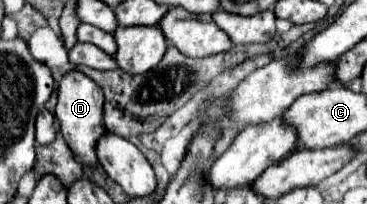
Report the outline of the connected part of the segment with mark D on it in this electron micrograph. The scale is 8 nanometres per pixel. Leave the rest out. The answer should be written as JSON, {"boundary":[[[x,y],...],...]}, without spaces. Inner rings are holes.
{"boundary":[[[71,70],[59,82],[57,94],[59,94],[59,100],[57,100],[55,116],[61,124],[61,134],[65,136],[69,148],[75,152],[75,156],[81,158],[83,164],[95,164],[97,162],[95,144],[97,144],[97,138],[105,132],[105,126],[103,126],[103,100],[105,100],[103,90],[89,76],[83,76],[83,72]]]}

